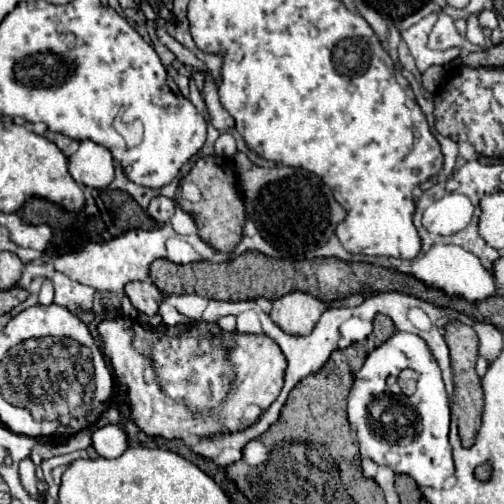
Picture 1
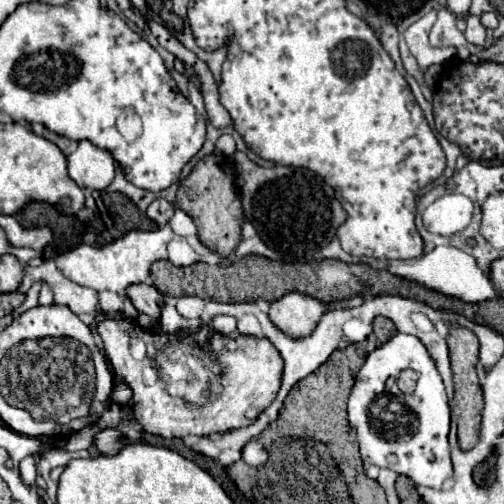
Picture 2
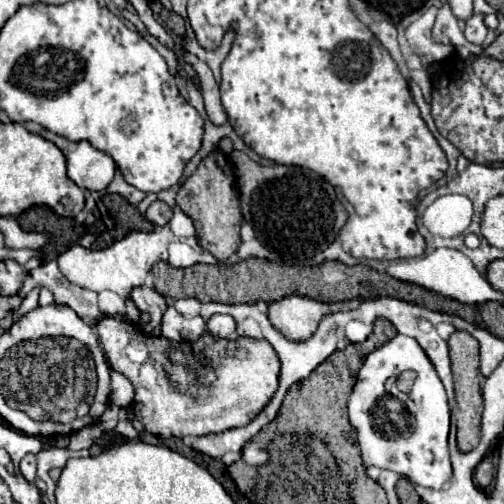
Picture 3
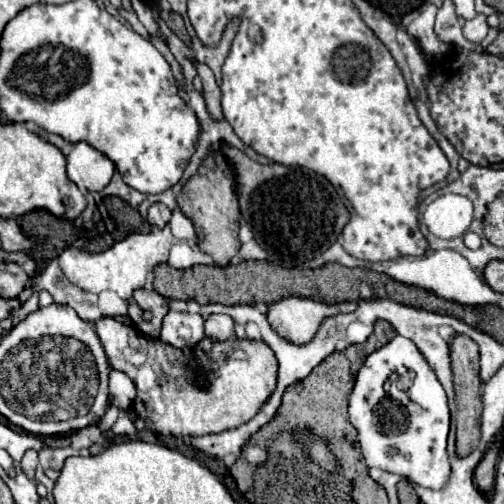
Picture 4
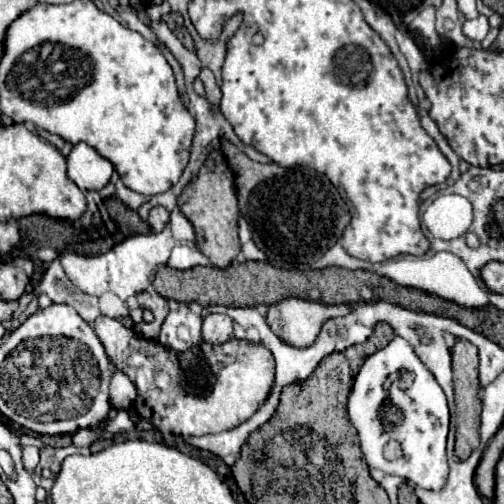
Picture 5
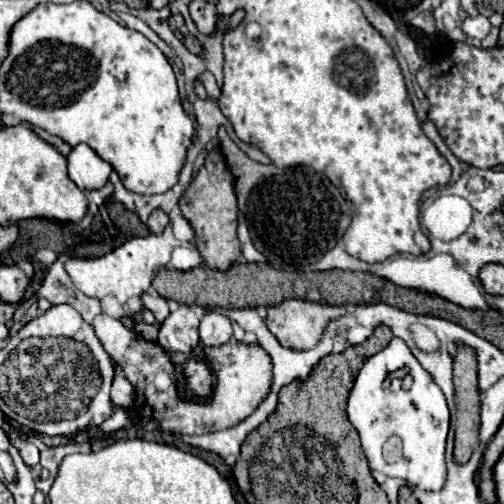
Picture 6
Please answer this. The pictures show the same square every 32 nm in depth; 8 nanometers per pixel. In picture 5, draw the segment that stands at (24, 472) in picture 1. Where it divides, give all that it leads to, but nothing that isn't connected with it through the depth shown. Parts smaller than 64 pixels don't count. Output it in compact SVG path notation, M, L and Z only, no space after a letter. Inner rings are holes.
M24 446L22 448L22 462L24 462L24 468L28 472L34 472L34 468L38 464L38 448L36 446Z

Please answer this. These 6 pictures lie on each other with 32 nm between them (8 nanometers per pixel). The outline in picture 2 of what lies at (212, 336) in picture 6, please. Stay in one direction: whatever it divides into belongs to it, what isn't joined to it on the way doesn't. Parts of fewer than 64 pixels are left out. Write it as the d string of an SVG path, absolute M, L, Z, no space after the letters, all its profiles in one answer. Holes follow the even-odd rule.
M218 316L218 318L212 318L208 326L212 332L218 332L222 336L232 336L236 330L236 320L230 316Z

